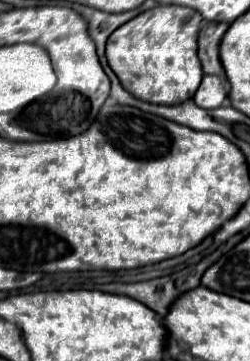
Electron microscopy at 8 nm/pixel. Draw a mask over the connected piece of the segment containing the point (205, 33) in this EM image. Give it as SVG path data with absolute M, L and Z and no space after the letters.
M203 22L199 32L199 60L205 74L221 74L223 66L219 60L219 44L225 32L229 30L227 22Z

